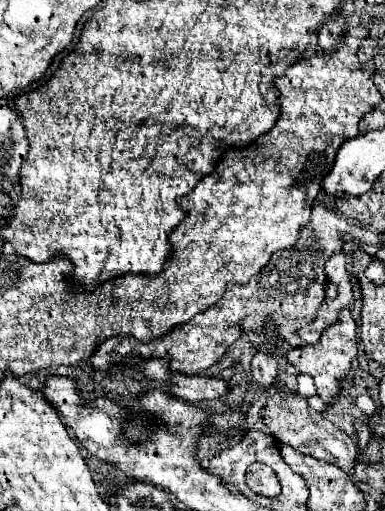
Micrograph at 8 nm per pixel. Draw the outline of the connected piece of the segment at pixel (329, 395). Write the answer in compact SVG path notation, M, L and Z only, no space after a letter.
M341 308L337 324L325 328L319 342L305 344L301 348L295 348L295 350L287 352L287 360L301 374L309 374L315 380L317 394L321 396L323 402L333 402L335 400L335 396L339 394L339 384L341 384L343 376L347 374L347 370L351 368L351 362L353 362L355 356L357 356L357 324L355 324L349 308Z

